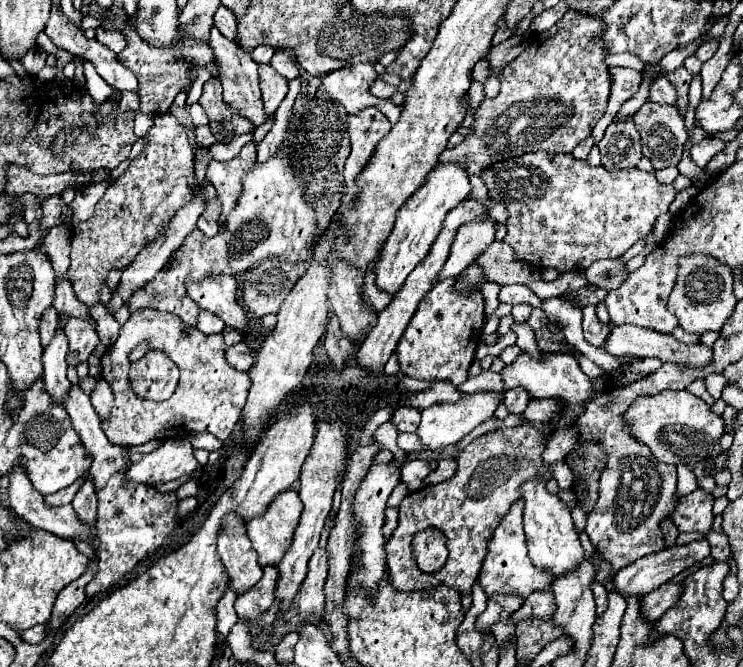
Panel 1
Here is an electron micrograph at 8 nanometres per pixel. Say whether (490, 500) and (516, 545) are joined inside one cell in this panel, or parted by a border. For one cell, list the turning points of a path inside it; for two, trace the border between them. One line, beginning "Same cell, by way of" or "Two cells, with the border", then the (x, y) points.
Two cells, with the border (482, 565), (483, 557), (486, 557), (487, 554), (487, 541), (491, 540), (495, 529), (501, 524), (503, 517), (510, 511), (511, 505), (522, 499)

